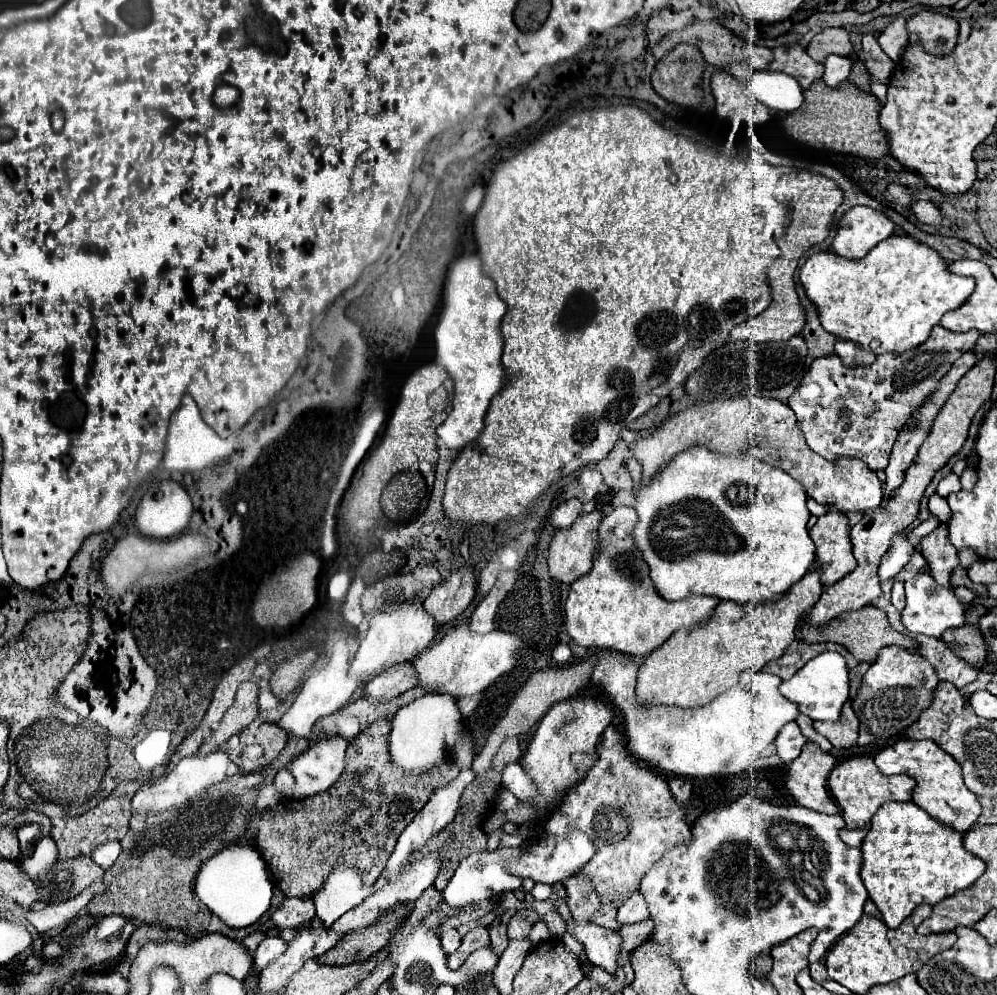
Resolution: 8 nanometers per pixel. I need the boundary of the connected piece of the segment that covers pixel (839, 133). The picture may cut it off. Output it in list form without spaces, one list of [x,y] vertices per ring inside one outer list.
[[[815,80],[813,86],[803,92],[803,96],[803,106],[795,112],[789,112],[783,120],[783,128],[793,140],[799,140],[813,148],[855,154],[865,160],[877,160],[889,152],[885,130],[879,124],[879,112],[883,104],[871,92],[859,90],[849,80],[837,88],[829,88],[823,80]]]

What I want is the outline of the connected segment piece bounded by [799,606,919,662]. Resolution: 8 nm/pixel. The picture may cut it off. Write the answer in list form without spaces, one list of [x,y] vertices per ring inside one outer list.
[[[863,606],[857,612],[843,612],[841,616],[833,618],[829,624],[825,624],[821,628],[813,628],[809,624],[799,622],[799,630],[801,630],[803,642],[807,642],[807,644],[815,644],[815,642],[837,642],[837,644],[845,646],[859,662],[873,662],[873,660],[877,660],[879,650],[883,646],[889,646],[889,644],[901,646],[905,650],[915,650],[915,652],[919,650],[917,640],[913,640],[907,634],[901,634],[901,632],[893,630],[893,626],[887,620],[887,614],[881,608],[875,608],[875,606]]]

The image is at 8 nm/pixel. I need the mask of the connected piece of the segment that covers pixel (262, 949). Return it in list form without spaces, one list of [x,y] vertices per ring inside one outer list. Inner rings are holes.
[[[277,936],[265,938],[265,940],[259,944],[259,948],[255,950],[255,968],[257,968],[257,970],[263,970],[273,958],[281,956],[281,954],[285,952],[285,948],[287,948],[287,944],[285,944],[281,938],[277,938]]]

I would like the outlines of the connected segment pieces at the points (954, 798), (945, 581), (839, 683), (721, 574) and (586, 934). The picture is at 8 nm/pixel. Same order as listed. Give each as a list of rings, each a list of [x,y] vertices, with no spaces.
[[[901,740],[895,746],[879,752],[875,756],[875,764],[885,776],[909,774],[911,778],[915,778],[917,784],[913,788],[913,802],[927,810],[931,816],[941,818],[941,822],[951,824],[959,832],[967,832],[981,814],[981,804],[977,796],[963,784],[961,766],[933,740]]]
[[[941,524],[931,534],[923,536],[921,548],[923,548],[923,558],[929,566],[929,574],[937,584],[947,588],[951,584],[953,568],[959,566],[957,550],[947,540],[947,526]]]
[[[823,652],[799,668],[789,680],[781,682],[779,690],[793,700],[811,720],[837,720],[843,704],[849,700],[849,668],[839,652]]]
[[[705,446],[687,448],[665,464],[649,484],[641,484],[635,490],[633,508],[639,520],[633,540],[651,568],[655,590],[669,602],[693,594],[715,596],[737,604],[777,602],[809,572],[815,560],[815,544],[807,532],[811,514],[805,502],[807,494],[801,484],[781,468],[773,468],[741,452],[721,456],[719,452],[709,452]]]
[[[575,920],[567,922],[567,930],[575,940],[579,940],[583,944],[587,960],[593,966],[601,966],[611,974],[615,972],[619,944],[621,944],[621,938],[615,930],[607,930],[603,926],[593,924],[593,922],[579,924]]]

